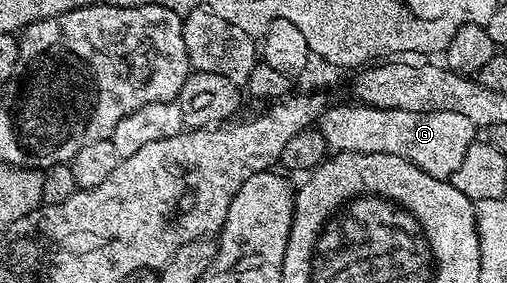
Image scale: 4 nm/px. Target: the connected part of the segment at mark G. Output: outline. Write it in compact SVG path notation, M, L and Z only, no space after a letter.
M349 104L327 108L316 123L316 129L326 137L327 147L340 154L387 154L400 156L416 168L428 172L433 178L450 179L464 164L468 148L476 140L476 128L472 120L467 120L456 112L404 112L403 110L385 110L375 106Z

